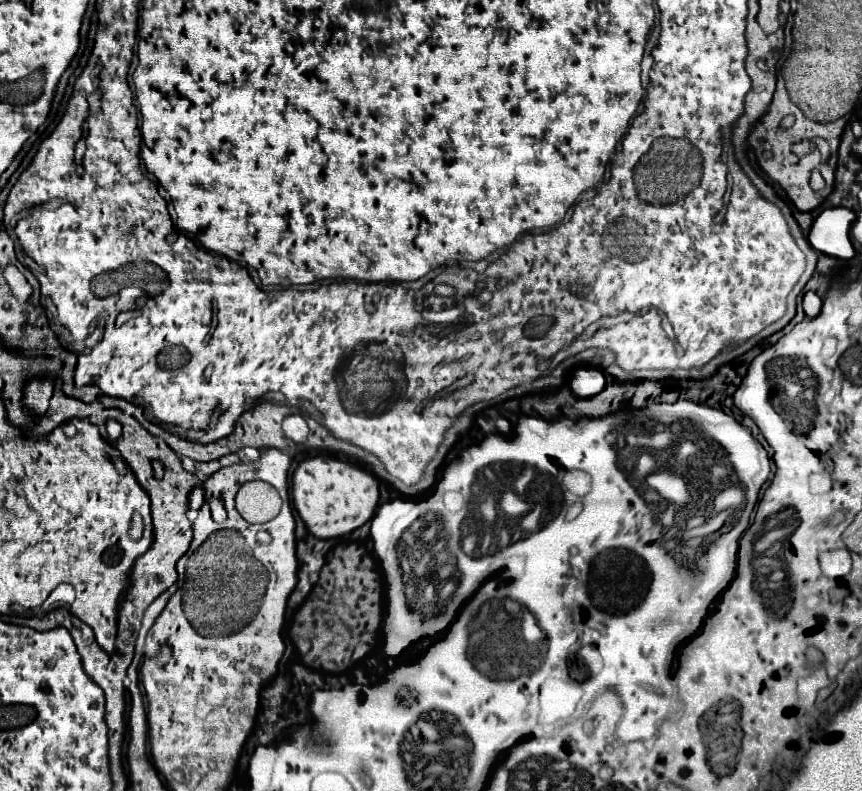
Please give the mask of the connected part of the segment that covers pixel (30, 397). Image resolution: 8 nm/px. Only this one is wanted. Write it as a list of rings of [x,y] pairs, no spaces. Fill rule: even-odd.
[[[51,378],[31,380],[31,382],[25,386],[23,402],[25,402],[25,406],[27,406],[37,418],[41,418],[43,412],[49,408],[51,396],[53,396],[53,380],[51,380]]]

